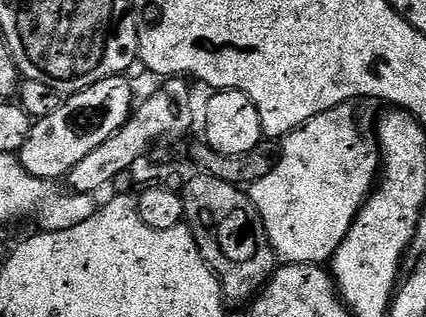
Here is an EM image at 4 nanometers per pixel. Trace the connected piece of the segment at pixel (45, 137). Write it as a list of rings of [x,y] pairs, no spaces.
[[[125,75],[104,78],[63,99],[52,114],[35,119],[28,142],[24,142],[20,153],[22,165],[28,172],[41,180],[61,181],[61,176],[62,179],[69,177],[76,162],[81,162],[96,146],[104,146],[108,138],[116,135],[136,107],[134,88],[126,79]]]

